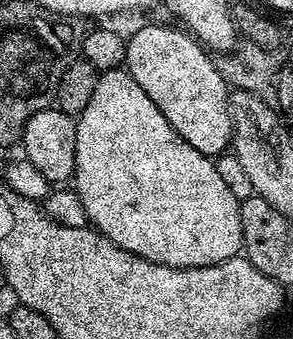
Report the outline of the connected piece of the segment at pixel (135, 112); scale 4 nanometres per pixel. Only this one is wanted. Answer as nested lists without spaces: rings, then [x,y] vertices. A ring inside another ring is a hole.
[[[125,68],[107,69],[99,76],[88,107],[77,118],[72,188],[97,232],[124,251],[152,263],[191,269],[224,263],[243,252],[240,203],[220,179],[217,164],[174,130]]]

